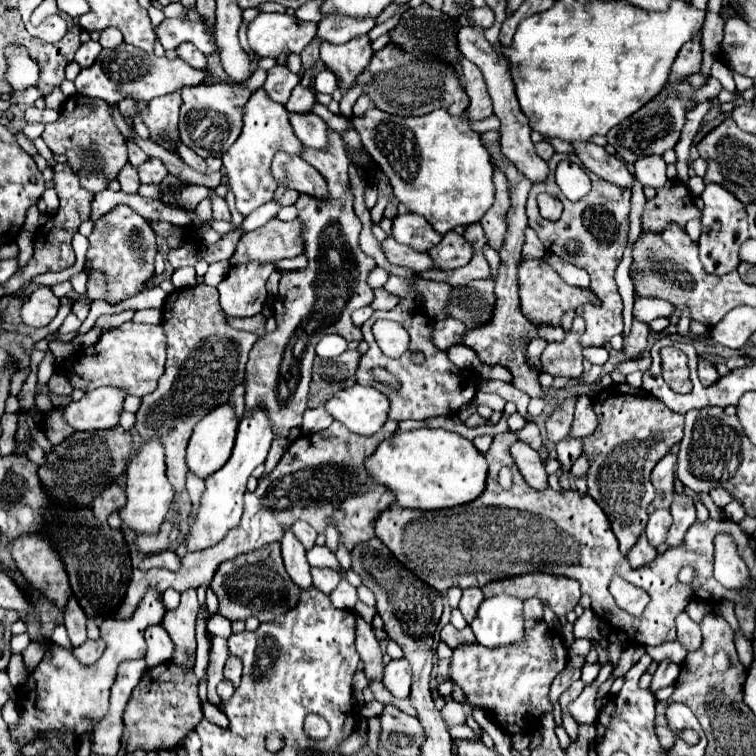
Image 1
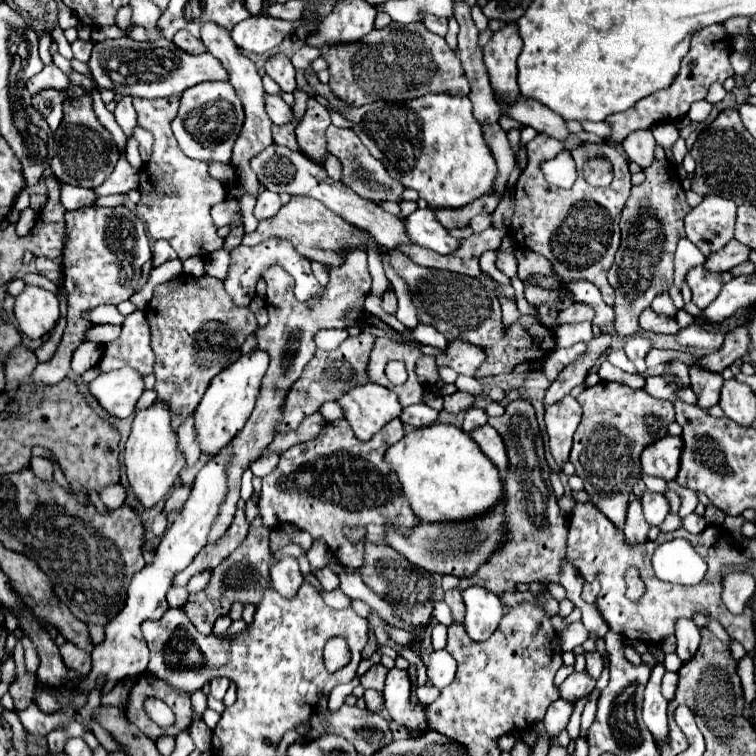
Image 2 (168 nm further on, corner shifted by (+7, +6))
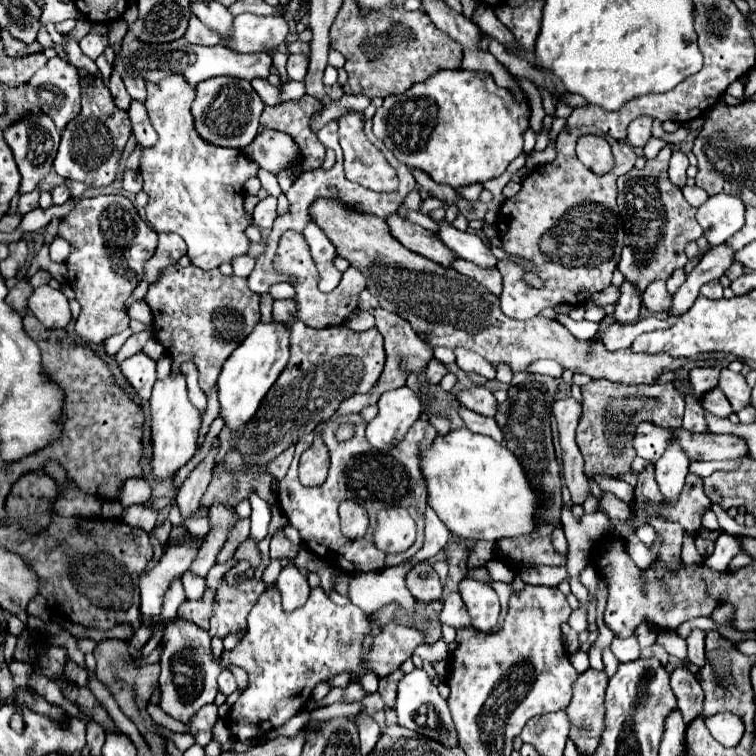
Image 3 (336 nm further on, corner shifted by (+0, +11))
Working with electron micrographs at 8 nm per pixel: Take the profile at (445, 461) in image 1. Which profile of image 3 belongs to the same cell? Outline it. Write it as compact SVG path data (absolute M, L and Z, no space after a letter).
M469 429L451 431L445 437L437 437L427 453L421 453L421 467L429 489L429 505L435 509L447 529L463 539L485 539L499 541L505 537L527 535L535 529L539 511L545 505L545 497L539 497L523 473L519 459L501 443L485 435L475 435Z

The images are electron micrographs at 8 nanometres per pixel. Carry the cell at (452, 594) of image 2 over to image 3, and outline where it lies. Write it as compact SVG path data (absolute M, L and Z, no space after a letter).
M449 593L449 595L447 595L439 619L441 619L443 625L449 625L449 627L453 627L453 629L471 627L471 619L469 619L467 607L463 605L463 599L461 599L459 593Z

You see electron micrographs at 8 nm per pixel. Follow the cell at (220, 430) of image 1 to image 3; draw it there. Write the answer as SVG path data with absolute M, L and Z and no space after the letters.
M259 321L259 325L255 325L255 329L245 337L243 345L239 345L239 349L235 349L235 353L231 353L231 357L225 361L219 381L217 381L219 403L221 403L219 415L225 419L227 427L237 431L243 425L247 425L247 421L251 421L259 403L263 401L271 385L277 381L287 361L289 361L287 325L277 323L277 321L271 321L271 323Z

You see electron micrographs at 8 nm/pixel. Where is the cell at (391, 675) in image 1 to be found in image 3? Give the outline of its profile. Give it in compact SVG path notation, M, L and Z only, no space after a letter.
M415 669L399 681L399 695L397 695L395 711L399 717L399 725L403 725L403 727L427 737L427 739L439 741L445 747L457 747L459 737L457 737L455 723L451 719L447 701L439 695L437 687L433 685L433 681L427 677L427 673L423 669Z

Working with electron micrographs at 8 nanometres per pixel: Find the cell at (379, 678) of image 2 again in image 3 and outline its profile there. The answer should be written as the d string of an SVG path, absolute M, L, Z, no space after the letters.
M399 669L395 673L391 673L389 677L385 677L383 681L379 681L379 695L383 697L387 707L395 707L395 693L397 693L397 683L405 677L405 673Z

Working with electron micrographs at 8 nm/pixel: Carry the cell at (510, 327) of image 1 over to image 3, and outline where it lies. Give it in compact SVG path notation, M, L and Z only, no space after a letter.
M433 359L433 361L429 361L429 365L425 369L425 381L431 383L431 385L437 385L445 373L447 373L447 369L443 367L443 363Z

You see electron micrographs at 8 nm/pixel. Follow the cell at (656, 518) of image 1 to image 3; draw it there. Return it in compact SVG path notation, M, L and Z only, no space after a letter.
M675 441L667 445L663 457L659 457L659 461L655 463L655 477L657 477L659 489L669 503L677 501L683 489L685 477L689 473L689 463L691 461L685 457L683 449L679 449L679 443Z

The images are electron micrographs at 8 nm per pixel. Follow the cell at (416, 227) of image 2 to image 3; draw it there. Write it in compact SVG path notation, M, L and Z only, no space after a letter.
M447 221L439 223L439 239L453 249L461 259L471 261L483 269L493 269L497 265L495 255L489 251L489 247L473 233L463 233L451 227Z

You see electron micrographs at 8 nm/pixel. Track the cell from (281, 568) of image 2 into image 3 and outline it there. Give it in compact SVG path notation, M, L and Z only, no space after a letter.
M285 567L275 583L275 587L281 593L281 601L283 601L283 609L285 611L295 611L301 605L305 605L307 597L309 597L309 585L307 579L303 577L303 573L297 567Z

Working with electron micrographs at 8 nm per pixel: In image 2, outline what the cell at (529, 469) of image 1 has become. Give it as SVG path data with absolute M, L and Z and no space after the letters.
M486 424L482 428L476 428L472 432L472 438L500 472L508 472L508 452L504 450L504 440L492 426Z

